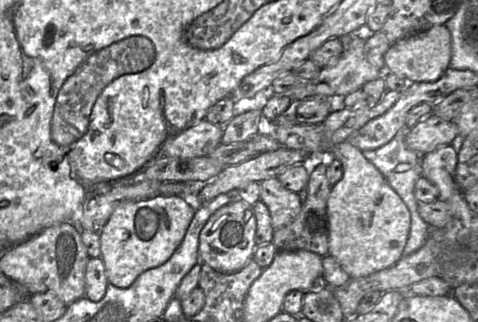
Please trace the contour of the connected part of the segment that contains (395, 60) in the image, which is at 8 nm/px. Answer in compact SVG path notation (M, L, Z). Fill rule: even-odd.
M445 24L400 39L391 44L384 55L385 71L406 79L409 83L431 82L439 79L449 67L452 38Z

